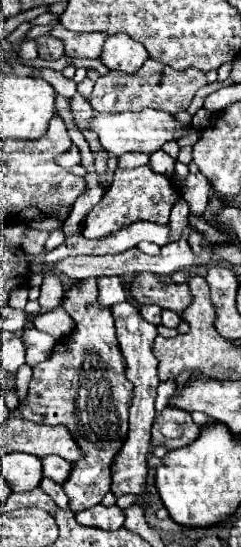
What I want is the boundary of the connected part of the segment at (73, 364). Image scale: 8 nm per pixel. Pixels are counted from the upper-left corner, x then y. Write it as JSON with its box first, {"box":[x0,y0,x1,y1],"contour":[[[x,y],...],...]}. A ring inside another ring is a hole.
{"box":[18,278,132,514],"contour":[[[96,278],[78,280],[66,292],[62,308],[70,314],[76,326],[66,338],[56,342],[54,352],[44,362],[34,366],[34,376],[30,380],[28,394],[24,402],[18,404],[18,410],[24,418],[30,418],[32,422],[64,424],[76,438],[78,446],[84,450],[84,458],[74,462],[74,470],[70,478],[64,482],[64,492],[68,496],[70,510],[76,514],[82,512],[84,508],[100,504],[104,494],[110,492],[110,462],[122,448],[128,434],[128,408],[132,402],[132,384],[124,372],[126,366],[122,360],[122,352],[118,348],[112,310],[98,304],[98,280]]]}

